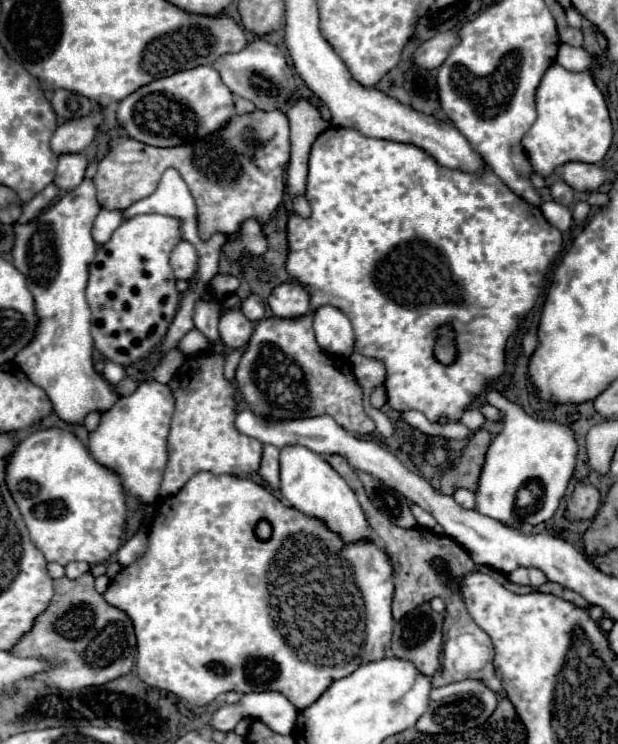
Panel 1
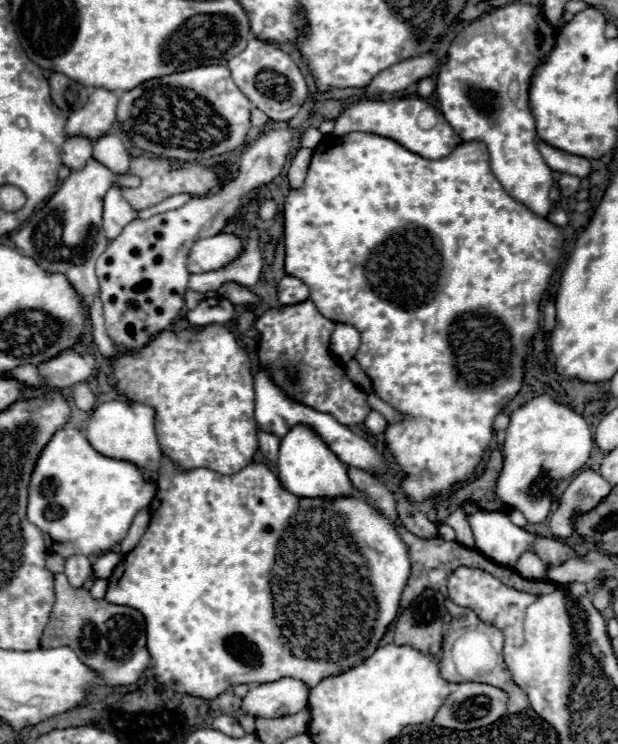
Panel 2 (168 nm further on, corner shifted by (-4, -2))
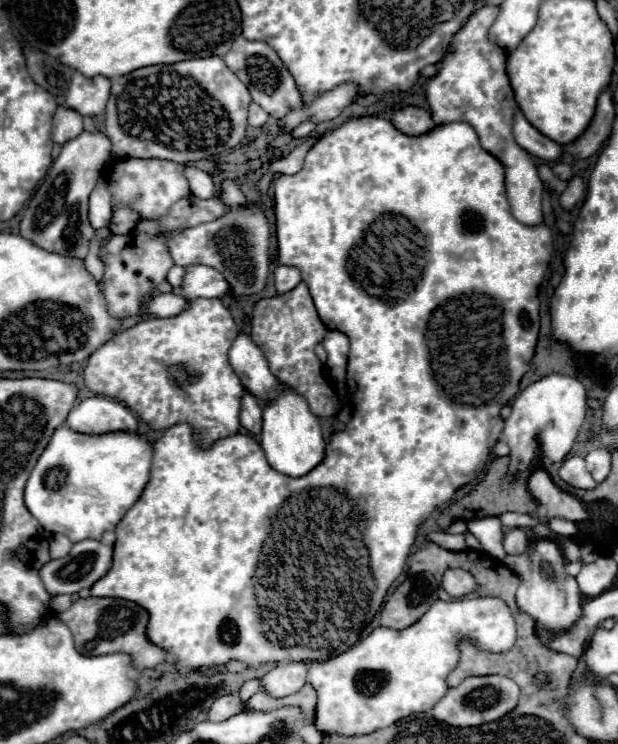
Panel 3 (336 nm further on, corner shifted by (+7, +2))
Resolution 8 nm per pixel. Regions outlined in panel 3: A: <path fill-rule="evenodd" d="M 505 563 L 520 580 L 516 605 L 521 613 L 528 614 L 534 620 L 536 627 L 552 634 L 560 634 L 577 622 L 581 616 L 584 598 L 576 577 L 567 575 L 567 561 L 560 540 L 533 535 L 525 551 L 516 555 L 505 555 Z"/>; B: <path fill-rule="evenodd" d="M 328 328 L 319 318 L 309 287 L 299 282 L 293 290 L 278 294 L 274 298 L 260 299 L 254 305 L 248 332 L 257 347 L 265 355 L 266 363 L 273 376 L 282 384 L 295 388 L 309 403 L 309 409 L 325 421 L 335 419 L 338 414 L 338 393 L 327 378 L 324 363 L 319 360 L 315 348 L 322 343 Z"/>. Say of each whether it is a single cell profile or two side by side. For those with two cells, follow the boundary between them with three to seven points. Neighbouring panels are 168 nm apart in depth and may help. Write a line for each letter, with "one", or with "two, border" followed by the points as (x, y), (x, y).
A: one
B: one

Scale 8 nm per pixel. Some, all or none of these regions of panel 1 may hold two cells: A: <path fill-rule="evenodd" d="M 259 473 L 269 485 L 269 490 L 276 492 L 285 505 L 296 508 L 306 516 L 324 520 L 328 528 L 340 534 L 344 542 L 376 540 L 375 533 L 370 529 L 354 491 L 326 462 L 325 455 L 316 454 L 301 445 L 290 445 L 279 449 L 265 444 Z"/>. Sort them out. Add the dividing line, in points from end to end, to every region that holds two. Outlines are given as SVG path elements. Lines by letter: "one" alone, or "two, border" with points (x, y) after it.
A: two, border (281, 449), (278, 456), (279, 484), (277, 493)

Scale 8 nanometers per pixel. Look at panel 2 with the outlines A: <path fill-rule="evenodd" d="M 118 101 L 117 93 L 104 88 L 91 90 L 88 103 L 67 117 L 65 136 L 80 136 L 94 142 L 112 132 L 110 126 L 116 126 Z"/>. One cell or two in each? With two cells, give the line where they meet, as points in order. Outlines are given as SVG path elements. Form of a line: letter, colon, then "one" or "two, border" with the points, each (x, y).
A: one

